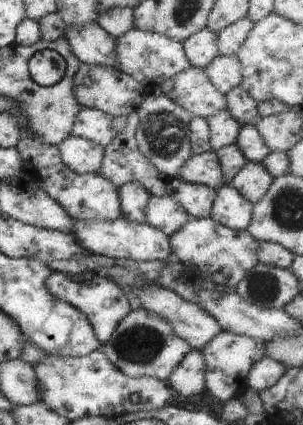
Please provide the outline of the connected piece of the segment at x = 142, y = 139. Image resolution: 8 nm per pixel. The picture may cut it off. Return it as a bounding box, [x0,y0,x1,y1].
[135,87,192,180]

